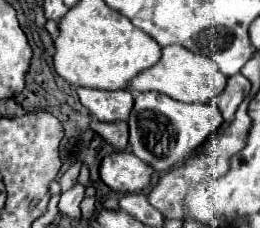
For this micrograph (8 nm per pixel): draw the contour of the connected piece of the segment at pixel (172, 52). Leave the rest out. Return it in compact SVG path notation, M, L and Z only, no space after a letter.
M172 44L172 46L162 48L160 62L156 62L148 70L136 74L128 82L128 90L130 92L154 90L154 92L168 94L180 102L210 102L214 96L218 96L222 92L224 84L226 84L226 76L216 68L214 60L208 60L208 56L204 56L204 54L194 54L194 52L186 50L184 46Z

